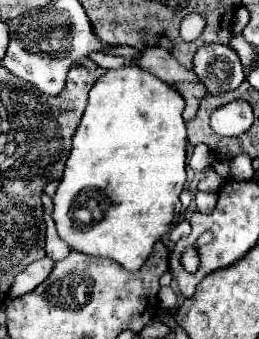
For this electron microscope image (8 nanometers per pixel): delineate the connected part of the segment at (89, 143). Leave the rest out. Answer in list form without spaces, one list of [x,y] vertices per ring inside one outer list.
[[[128,64],[126,68],[122,70],[108,70],[102,78],[96,80],[96,84],[92,86],[90,90],[90,100],[88,100],[88,106],[86,106],[86,112],[82,116],[82,122],[80,126],[76,128],[76,134],[74,134],[74,144],[72,144],[72,152],[68,156],[68,162],[66,162],[66,168],[64,168],[64,174],[60,178],[60,184],[52,196],[54,200],[54,222],[56,222],[56,228],[58,228],[58,236],[70,246],[70,250],[78,250],[82,254],[88,254],[88,256],[96,256],[96,258],[110,258],[110,260],[116,260],[118,264],[122,264],[128,272],[138,272],[142,268],[142,264],[148,260],[148,256],[152,254],[152,248],[156,244],[156,240],[162,238],[162,234],[166,234],[172,226],[172,222],[176,220],[178,212],[182,210],[182,204],[180,204],[180,192],[182,192],[182,186],[186,182],[186,145],[187,131],[184,126],[184,120],[182,120],[182,110],[184,110],[184,100],[182,96],[168,84],[164,84],[162,80],[154,78],[152,74],[148,72],[142,72],[140,68]]]

